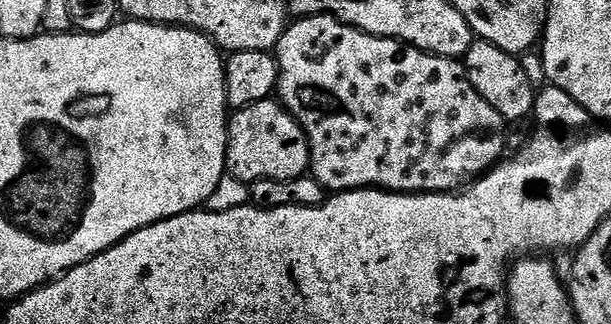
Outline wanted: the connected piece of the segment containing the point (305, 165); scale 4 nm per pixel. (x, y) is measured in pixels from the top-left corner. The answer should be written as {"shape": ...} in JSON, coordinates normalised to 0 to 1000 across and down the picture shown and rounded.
{"shape":[[[447,299],[385,336],[370,404],[370,534],[399,565],[493,549],[507,519],[507,432],[460,312]]]}

